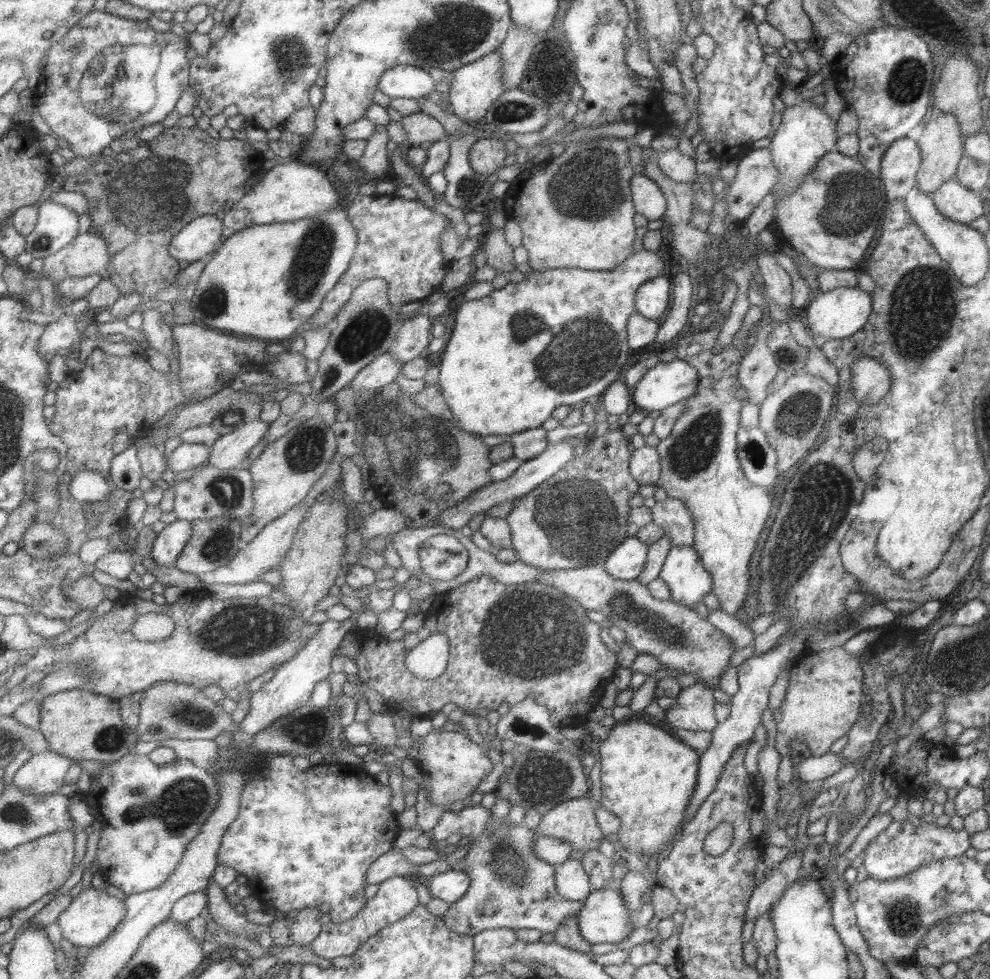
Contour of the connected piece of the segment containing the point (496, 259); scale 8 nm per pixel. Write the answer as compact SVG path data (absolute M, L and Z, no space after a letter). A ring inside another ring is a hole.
M506 227L491 229L487 234L487 242L483 249L486 251L488 263L492 264L499 273L518 270L515 247L506 238Z

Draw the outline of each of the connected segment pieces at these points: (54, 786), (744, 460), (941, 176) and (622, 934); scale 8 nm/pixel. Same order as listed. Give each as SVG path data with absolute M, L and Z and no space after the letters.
M50 750L35 754L14 777L14 784L23 791L38 795L58 793L66 785L68 770L73 762L69 757Z
M740 426L737 432L737 453L746 478L766 490L770 490L778 478L778 455L768 442L764 431Z
M935 113L925 124L922 135L917 140L922 157L922 165L917 173L917 186L922 193L932 194L942 184L955 178L961 159L965 156L965 138L958 119L950 113Z
M618 889L593 890L580 913L582 933L593 944L618 944L630 934L630 909Z

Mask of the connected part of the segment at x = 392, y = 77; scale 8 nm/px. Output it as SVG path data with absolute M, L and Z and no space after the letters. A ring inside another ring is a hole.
M398 65L386 71L379 86L394 98L424 98L436 90L436 80L429 70L414 65Z

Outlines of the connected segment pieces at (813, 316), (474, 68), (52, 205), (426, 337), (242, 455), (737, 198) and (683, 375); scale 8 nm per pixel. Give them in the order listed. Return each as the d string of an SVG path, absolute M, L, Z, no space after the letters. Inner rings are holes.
M858 286L841 287L827 292L820 292L813 296L807 306L808 326L806 327L811 334L819 334L827 339L848 338L856 334L868 322L872 314L872 296L864 292Z
M498 48L496 52L488 54L488 56L472 64L462 66L453 75L450 86L450 102L454 113L464 121L478 127L480 120L487 118L494 103L500 100L500 97L510 89L506 86L506 78L504 78L504 54L502 54L502 48Z
M54 200L41 205L39 226L27 237L28 252L35 258L58 254L80 237L80 214Z
M417 315L414 320L407 320L394 346L390 349L390 354L406 363L428 355L428 348L436 338L434 323L435 320L424 315Z
M260 418L255 422L240 422L230 429L214 444L209 464L220 468L242 468L242 462L249 458L250 452L266 438L271 423Z
M758 148L742 158L732 185L726 190L728 213L734 219L748 219L766 194L778 183L771 149Z
M675 358L671 362L659 362L654 368L651 368L638 381L632 398L637 406L640 406L646 413L651 410L663 411L673 404L690 398L694 394L696 386L698 386L698 371L686 361Z

